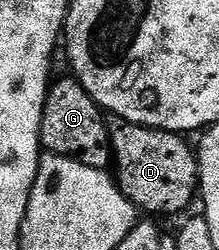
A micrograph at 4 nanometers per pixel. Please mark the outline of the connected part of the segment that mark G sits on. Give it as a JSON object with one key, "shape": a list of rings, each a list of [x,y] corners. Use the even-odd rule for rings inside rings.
{"shape":[[[67,75],[61,81],[53,80],[48,86],[46,103],[42,111],[42,127],[40,128],[40,143],[47,152],[74,159],[86,167],[107,170],[113,164],[112,160],[112,140],[108,134],[110,125],[106,118],[105,110],[100,108],[100,104],[80,86],[75,76]]]}

